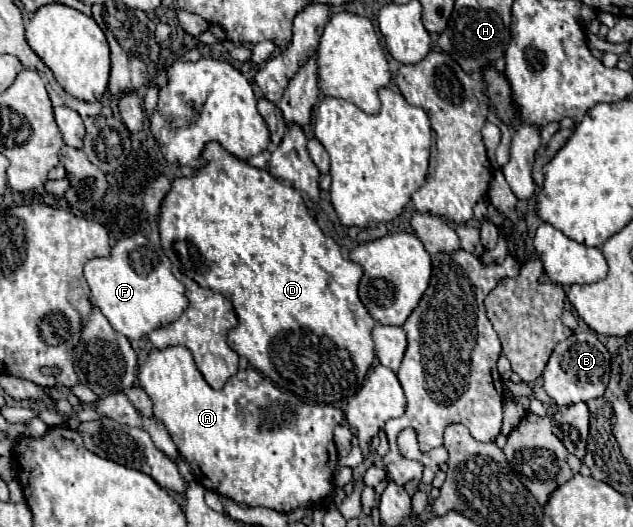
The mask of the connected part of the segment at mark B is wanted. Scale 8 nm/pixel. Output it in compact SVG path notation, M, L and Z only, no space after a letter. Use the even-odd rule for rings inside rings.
M573 332L567 340L555 346L543 370L543 388L557 406L571 406L581 400L589 402L593 398L603 396L611 374L609 364L609 352L595 332Z

